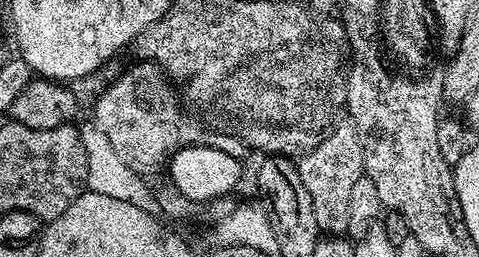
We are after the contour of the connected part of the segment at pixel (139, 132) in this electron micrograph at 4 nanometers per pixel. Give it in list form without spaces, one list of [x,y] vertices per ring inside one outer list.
[[[141,59],[140,64],[132,64],[96,100],[94,123],[110,138],[114,154],[130,166],[130,170],[141,174],[156,172],[169,163],[172,156],[184,147],[201,144],[222,150],[241,162],[250,155],[248,145],[243,144],[225,132],[209,128],[186,107],[181,93],[176,92],[173,81],[159,64]]]

